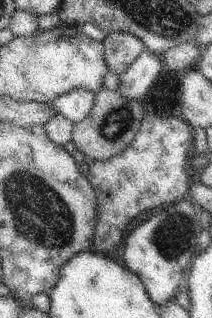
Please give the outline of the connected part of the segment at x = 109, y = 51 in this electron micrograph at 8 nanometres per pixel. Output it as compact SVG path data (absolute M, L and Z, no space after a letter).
M116 31L102 42L108 72L122 75L145 50L143 41L135 35Z

